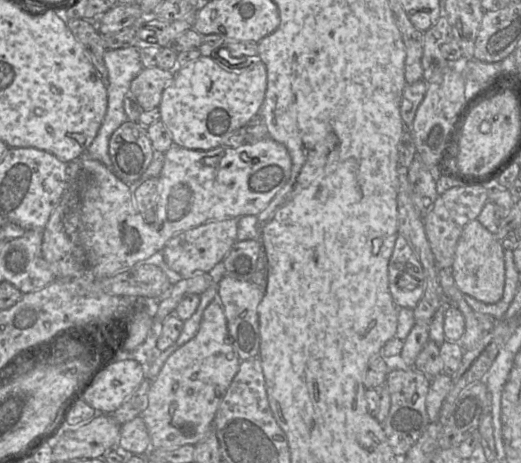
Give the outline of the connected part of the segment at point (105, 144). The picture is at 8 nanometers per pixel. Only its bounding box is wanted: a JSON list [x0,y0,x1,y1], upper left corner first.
[86,47,143,170]

